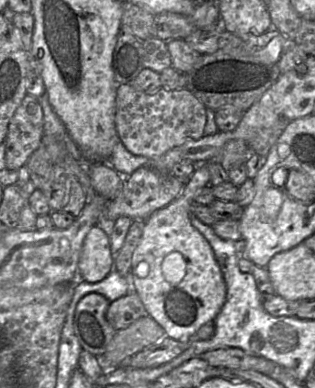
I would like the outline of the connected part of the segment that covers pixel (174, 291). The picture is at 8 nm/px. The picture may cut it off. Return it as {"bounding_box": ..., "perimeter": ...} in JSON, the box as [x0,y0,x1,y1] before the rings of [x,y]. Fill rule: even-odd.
{"bounding_box":[131,163,227,341],"perimeter":[[[206,163],[197,164],[181,193],[168,205],[145,219],[141,239],[133,252],[131,274],[134,290],[167,336],[192,341],[199,328],[213,321],[226,301],[227,287],[221,268],[207,239],[192,225],[190,208],[200,188],[210,184]],[[171,252],[180,252],[186,262],[186,275],[178,283],[168,282],[162,273],[162,261]]]}

